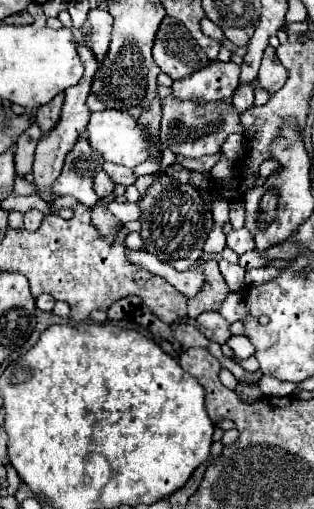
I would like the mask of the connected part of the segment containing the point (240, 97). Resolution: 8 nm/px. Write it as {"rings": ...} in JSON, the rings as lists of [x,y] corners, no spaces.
{"rings":[[[252,84],[238,86],[236,92],[234,92],[234,96],[232,96],[234,108],[242,114],[242,112],[246,112],[252,106],[252,102],[254,102],[254,88],[252,88]]]}

